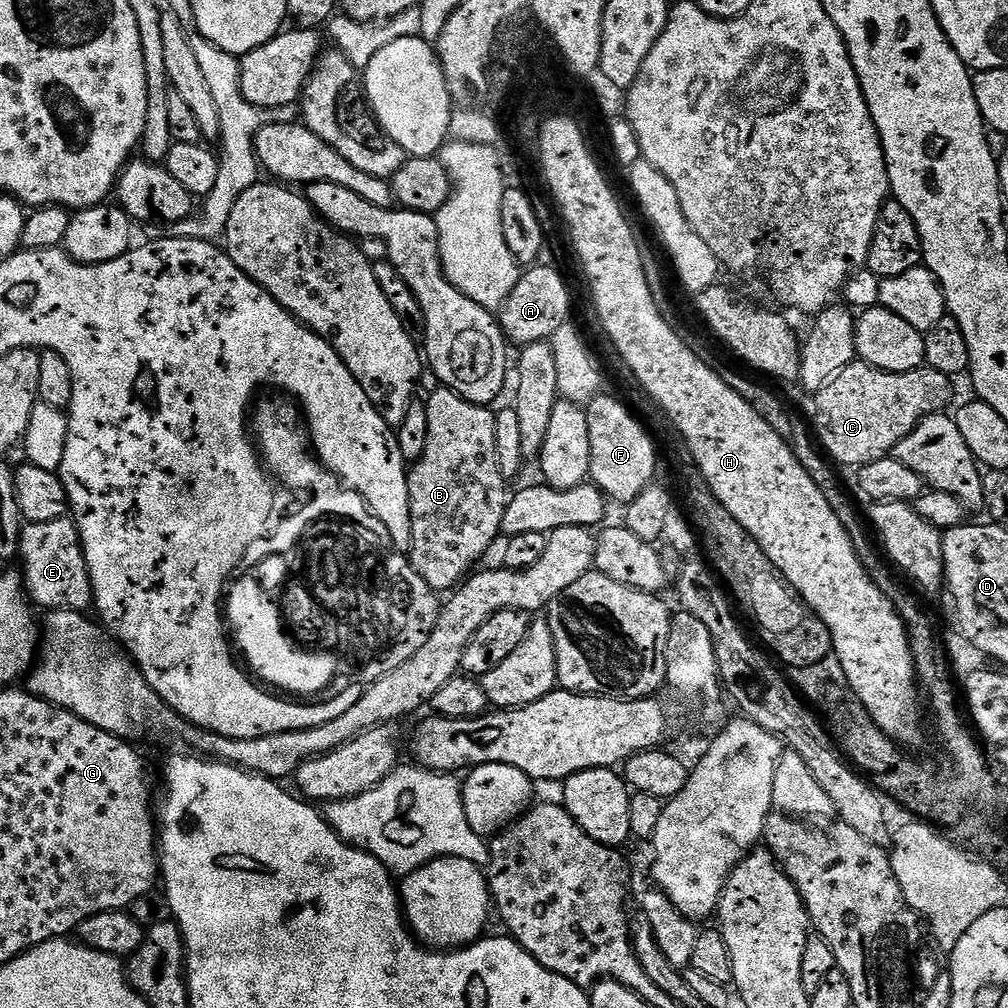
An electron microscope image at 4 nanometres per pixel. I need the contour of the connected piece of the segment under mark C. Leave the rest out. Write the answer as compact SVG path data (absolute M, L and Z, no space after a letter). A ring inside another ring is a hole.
M857 358L834 382L815 392L815 439L837 465L849 464L856 470L861 464L878 462L895 453L896 444L923 420L947 409L944 407L952 400L952 384L949 376L927 366L913 372L883 372Z

